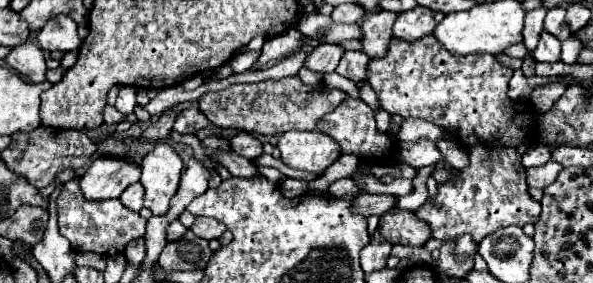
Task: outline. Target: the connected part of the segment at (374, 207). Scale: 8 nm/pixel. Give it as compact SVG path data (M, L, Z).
M358 195L354 201L354 213L364 217L370 215L384 215L394 209L396 197L394 195Z

